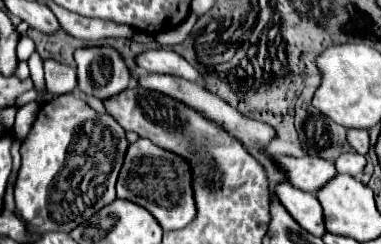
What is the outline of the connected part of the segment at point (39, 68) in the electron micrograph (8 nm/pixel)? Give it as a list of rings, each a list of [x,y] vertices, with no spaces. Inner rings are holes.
[[[36,51],[30,55],[28,65],[30,65],[30,77],[36,79],[36,89],[44,91],[46,89],[46,85],[44,85],[44,61]]]

